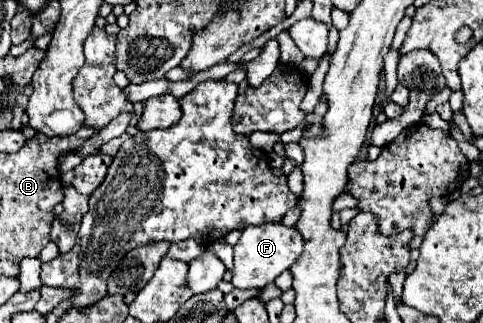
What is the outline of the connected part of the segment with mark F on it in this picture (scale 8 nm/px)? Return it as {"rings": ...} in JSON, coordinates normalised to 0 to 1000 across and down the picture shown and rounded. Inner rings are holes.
{"rings":[[[551,690],[534,703],[509,703],[484,759],[484,833],[480,833],[480,882],[493,895],[542,895],[563,876],[580,845],[596,839],[625,789],[625,740],[617,715],[605,703],[588,703],[584,690]]]}

